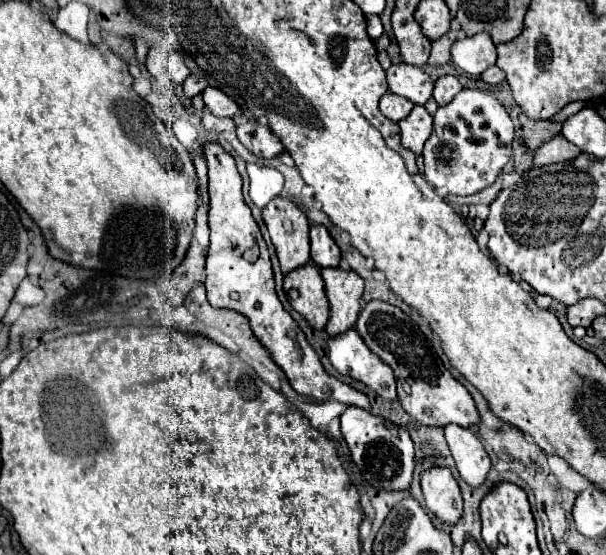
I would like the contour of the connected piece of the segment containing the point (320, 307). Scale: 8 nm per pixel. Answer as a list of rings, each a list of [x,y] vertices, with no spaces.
[[[314,263],[290,271],[284,277],[284,289],[296,289],[300,293],[300,297],[290,303],[314,329],[326,327],[326,319],[330,319],[330,305],[326,299],[320,269]]]

